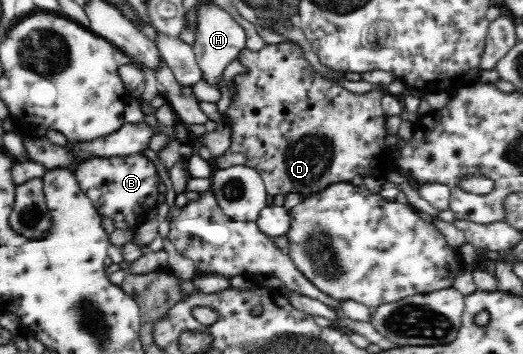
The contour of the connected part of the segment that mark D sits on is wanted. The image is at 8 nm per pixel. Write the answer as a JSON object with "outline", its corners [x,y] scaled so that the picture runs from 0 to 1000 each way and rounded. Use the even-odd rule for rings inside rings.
{"outline":[[[537,119],[532,124],[509,121],[495,144],[482,144],[468,133],[467,141],[455,150],[453,164],[459,169],[459,181],[470,192],[470,203],[453,209],[447,218],[451,257],[447,260],[447,271],[444,271],[440,299],[428,319],[436,325],[436,336],[444,347],[442,412],[424,441],[417,441],[405,452],[409,472],[421,480],[457,466],[474,469],[489,480],[503,506],[511,548],[520,551],[520,556],[532,548],[545,554],[554,545],[566,545],[574,554],[595,551],[646,514],[671,514],[679,497],[725,503],[734,492],[736,466],[755,446],[755,421],[736,407],[742,370],[738,370],[736,359],[738,328],[734,325],[734,314],[730,314],[730,291],[727,291],[730,288],[736,257],[730,251],[711,254],[696,266],[673,263],[650,237],[616,218],[598,195],[597,184],[589,178],[589,169],[581,158],[577,136],[558,119]]]}

